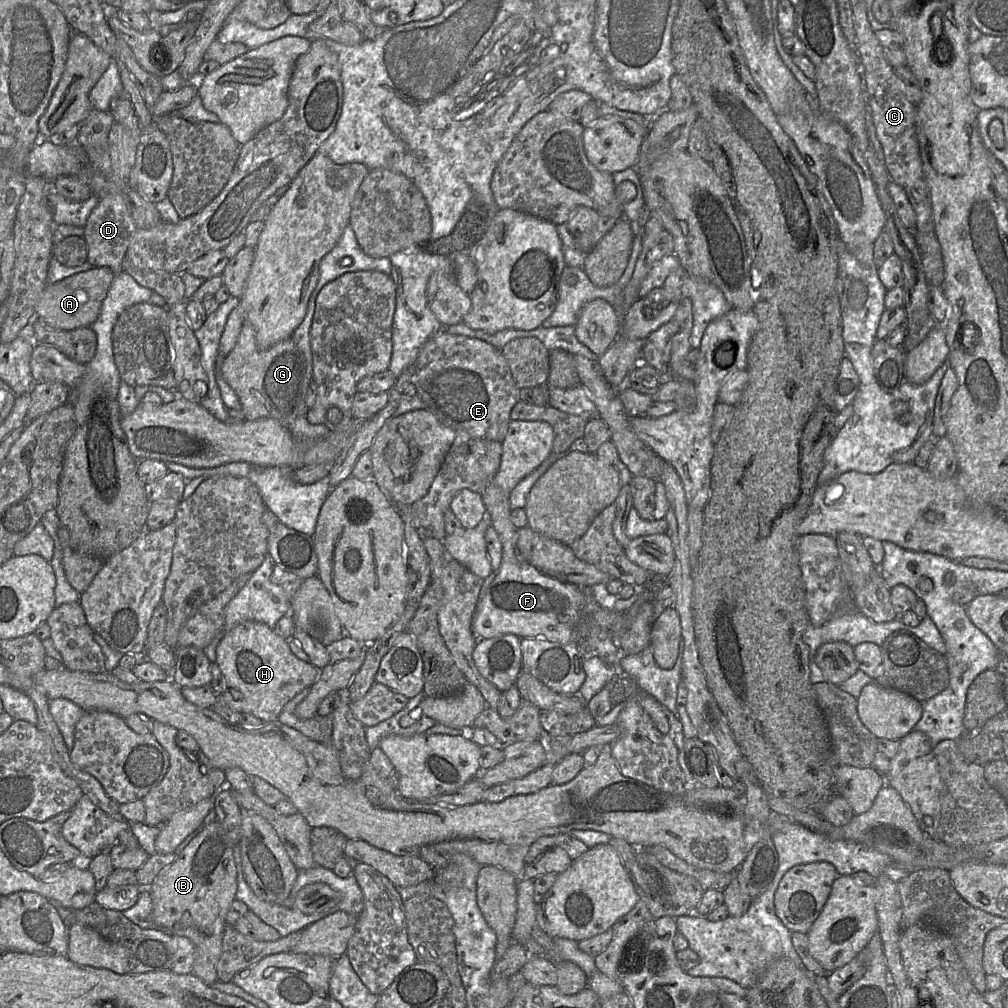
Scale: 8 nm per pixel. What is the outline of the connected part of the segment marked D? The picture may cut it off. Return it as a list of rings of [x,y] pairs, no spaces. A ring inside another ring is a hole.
[[[119,193],[98,196],[98,204],[90,213],[83,238],[87,245],[87,260],[94,267],[107,267],[114,275],[123,269],[123,260],[137,231],[123,196]]]

